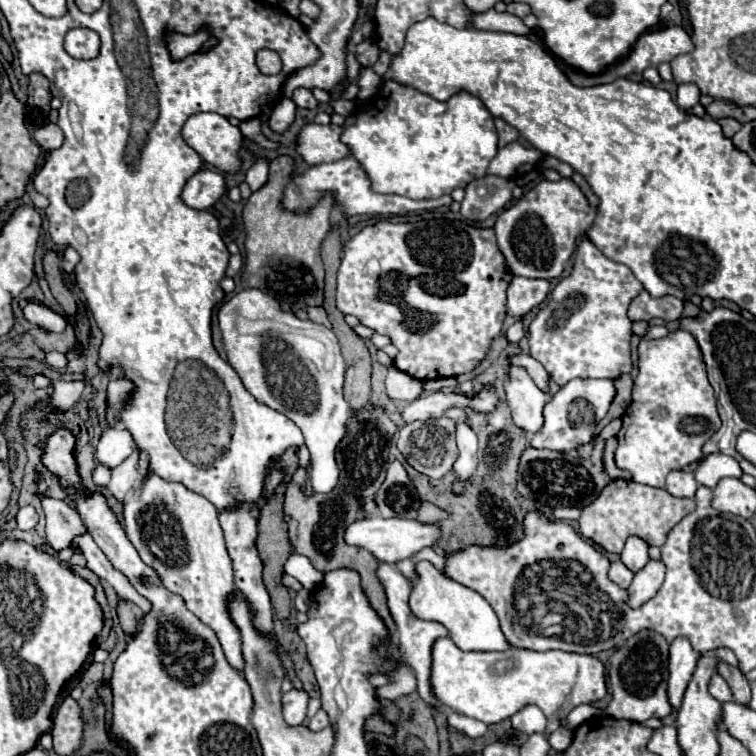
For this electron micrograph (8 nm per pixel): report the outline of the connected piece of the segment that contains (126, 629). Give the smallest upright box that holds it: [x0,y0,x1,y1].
[116,598,144,638]

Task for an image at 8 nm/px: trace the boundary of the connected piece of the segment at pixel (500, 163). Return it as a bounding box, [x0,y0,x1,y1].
[488,140,542,178]

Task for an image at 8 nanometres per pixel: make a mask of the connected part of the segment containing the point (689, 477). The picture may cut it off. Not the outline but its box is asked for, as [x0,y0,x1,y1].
[666,470,698,498]

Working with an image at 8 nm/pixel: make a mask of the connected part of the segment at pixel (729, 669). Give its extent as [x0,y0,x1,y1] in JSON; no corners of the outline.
[716,662,750,704]

